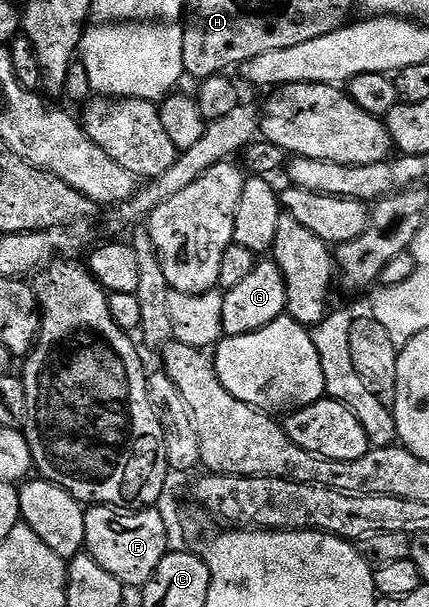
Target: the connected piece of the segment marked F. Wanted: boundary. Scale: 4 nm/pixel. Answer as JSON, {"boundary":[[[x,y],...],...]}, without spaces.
{"boundary":[[[103,505],[89,506],[84,512],[84,520],[86,521],[84,546],[87,554],[91,555],[102,569],[106,569],[106,572],[122,583],[125,588],[143,589],[150,581],[150,577],[154,577],[154,569],[158,569],[162,557],[170,550],[168,523],[158,512],[159,510],[156,509],[117,509]]]}

